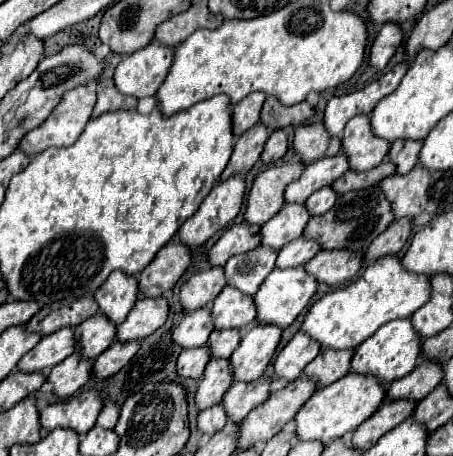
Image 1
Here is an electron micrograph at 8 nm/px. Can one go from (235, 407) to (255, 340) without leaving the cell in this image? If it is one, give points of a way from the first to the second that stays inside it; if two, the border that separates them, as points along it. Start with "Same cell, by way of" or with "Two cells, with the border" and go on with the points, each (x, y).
Two cells, with the border (233, 381), (250, 382), (256, 381), (256, 379), (259, 379), (260, 377), (264, 376)

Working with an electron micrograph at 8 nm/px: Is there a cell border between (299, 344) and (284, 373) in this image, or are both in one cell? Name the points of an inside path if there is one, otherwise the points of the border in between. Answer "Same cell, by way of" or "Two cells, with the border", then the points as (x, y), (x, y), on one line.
Same cell, by way of (280, 366)

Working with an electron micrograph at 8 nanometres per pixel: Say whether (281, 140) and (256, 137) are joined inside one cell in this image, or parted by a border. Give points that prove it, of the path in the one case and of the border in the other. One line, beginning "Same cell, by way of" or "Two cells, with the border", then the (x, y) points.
Two cells, with the border (259, 161), (260, 155), (264, 150), (264, 145), (268, 140), (269, 134)

